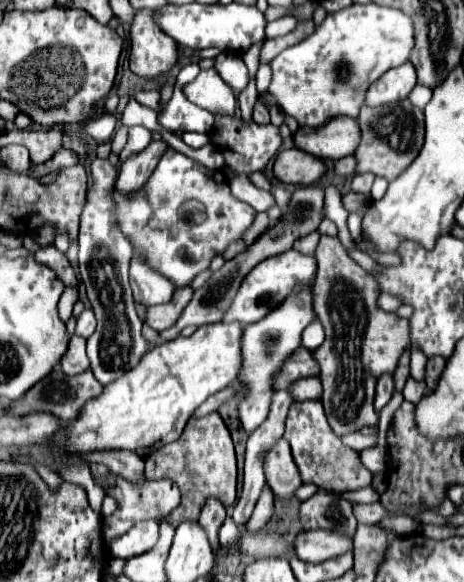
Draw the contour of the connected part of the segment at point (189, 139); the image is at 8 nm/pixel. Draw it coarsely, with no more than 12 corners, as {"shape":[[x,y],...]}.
{"shape":[[183,134],[183,142],[191,148],[201,148],[209,142],[207,134]]}

